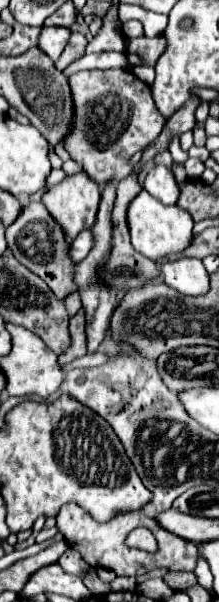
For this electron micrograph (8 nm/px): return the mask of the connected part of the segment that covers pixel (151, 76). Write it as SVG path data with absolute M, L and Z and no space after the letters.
M134 66L129 68L137 78L141 81L146 82L149 85L152 85L155 80L155 70L152 67L146 66Z

